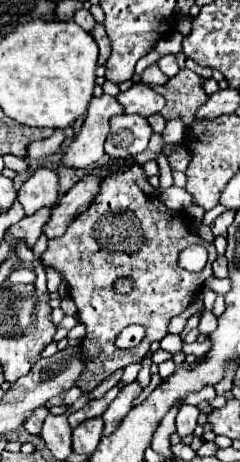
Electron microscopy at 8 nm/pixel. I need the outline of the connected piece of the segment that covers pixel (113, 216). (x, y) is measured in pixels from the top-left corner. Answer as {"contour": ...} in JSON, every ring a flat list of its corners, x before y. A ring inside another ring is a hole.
{"contour":[[133,166,107,178,87,212,77,216,63,236,49,240,49,246,41,256,43,264,55,268,71,286,69,296,75,300,79,320,87,328,81,342,81,360,85,368,75,382,83,392,91,392,113,372,133,362,141,362,149,344,165,338,169,320,191,304,205,278,213,274,211,264,217,258,215,246,201,240,191,230,191,222,187,228,183,212,169,210,167,214,167,206,159,198,147,198,135,184,135,180,143,176,143,170],[189,244,203,244,209,252,209,262,201,272,187,272,177,266,179,252],[123,276,133,278,133,290,129,294,117,294,113,290,113,284],[137,322,147,330,145,340,131,350,115,348,115,336,125,326]]}

